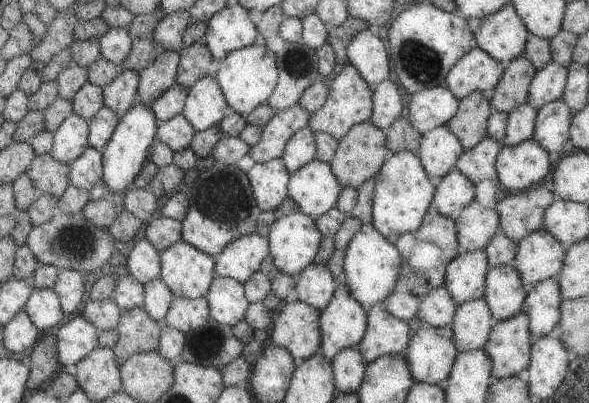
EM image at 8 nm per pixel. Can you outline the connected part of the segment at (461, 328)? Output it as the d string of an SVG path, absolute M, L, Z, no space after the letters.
M483 299L464 302L455 309L449 323L451 341L458 352L480 350L497 323L489 317L489 309Z

